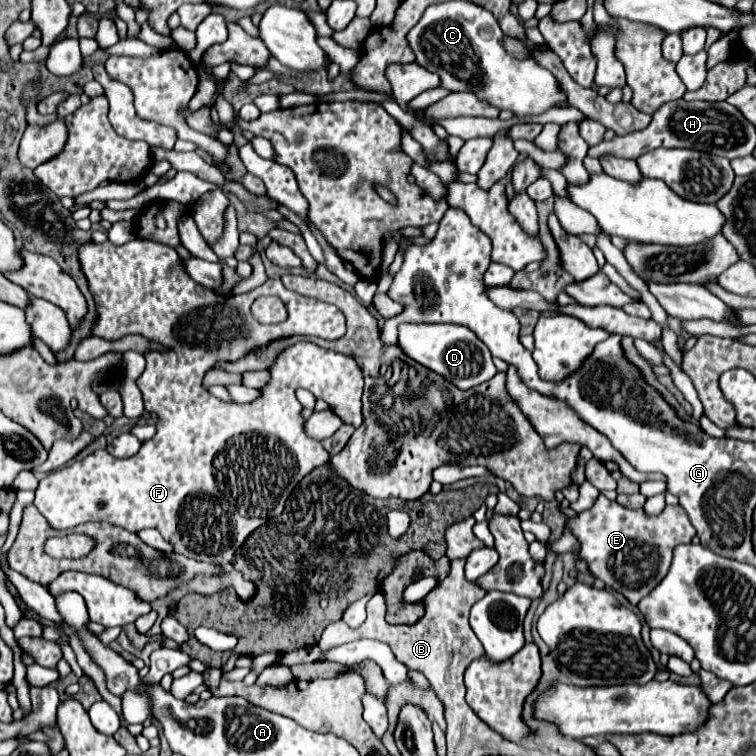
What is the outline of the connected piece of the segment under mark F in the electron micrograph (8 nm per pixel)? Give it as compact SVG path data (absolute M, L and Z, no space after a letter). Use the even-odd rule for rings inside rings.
M135 238L123 246L115 246L111 242L87 242L79 248L79 264L97 304L97 322L91 328L93 336L103 340L121 340L127 334L141 334L143 338L167 348L165 352L147 352L147 368L137 378L145 411L157 415L157 432L151 440L145 440L141 450L131 458L115 458L107 450L95 450L71 466L49 472L39 482L33 504L55 530L69 530L85 522L111 522L131 532L157 528L161 536L173 544L175 552L181 552L187 558L207 564L231 562L239 544L243 544L255 528L265 524L271 516L279 516L279 512L283 512L291 488L295 488L295 484L299 484L311 468L329 462L329 454L321 442L313 440L305 432L305 418L301 416L303 407L295 394L297 388L305 388L315 398L325 400L345 424L359 428L363 422L363 374L349 356L319 348L311 342L299 342L279 354L269 370L271 384L263 388L261 398L251 403L221 402L203 388L203 376L215 368L215 364L235 362L237 358L249 356L279 338L317 336L325 340L339 340L345 334L343 312L339 312L333 304L287 290L280 279L268 279L257 290L243 296L223 298L213 290L195 284L187 272L183 272L177 252L171 246L153 240ZM269 295L279 296L285 302L289 310L287 322L265 326L253 318L251 304L259 296Z

